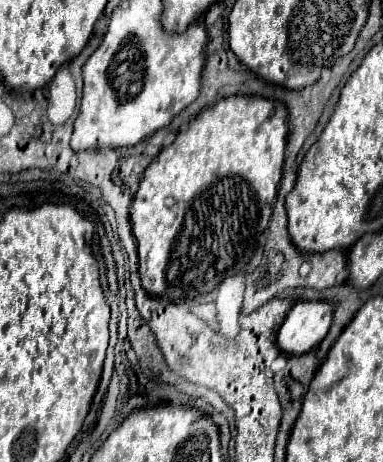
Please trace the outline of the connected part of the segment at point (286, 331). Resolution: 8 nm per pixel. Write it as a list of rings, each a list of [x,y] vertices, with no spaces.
[[[295,302],[277,334],[277,346],[287,354],[305,354],[315,348],[333,322],[333,306],[327,302]]]

